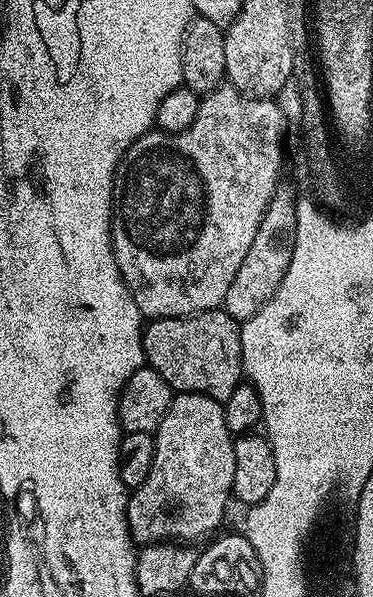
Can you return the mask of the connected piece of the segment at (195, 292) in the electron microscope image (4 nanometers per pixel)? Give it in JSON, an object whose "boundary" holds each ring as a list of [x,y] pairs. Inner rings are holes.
{"boundary":[[[222,85],[201,99],[199,113],[187,129],[176,133],[154,129],[126,149],[113,179],[113,252],[119,273],[135,305],[139,305],[142,316],[150,320],[184,319],[187,315],[198,315],[200,311],[218,310],[224,304],[227,289],[231,289],[231,281],[235,281],[235,273],[239,273],[239,265],[243,265],[243,257],[247,257],[251,241],[255,241],[255,233],[263,221],[267,205],[279,190],[277,182],[281,179],[281,166],[285,163],[285,151],[281,148],[285,143],[285,115],[277,101],[273,97],[250,97],[233,87]]]}

